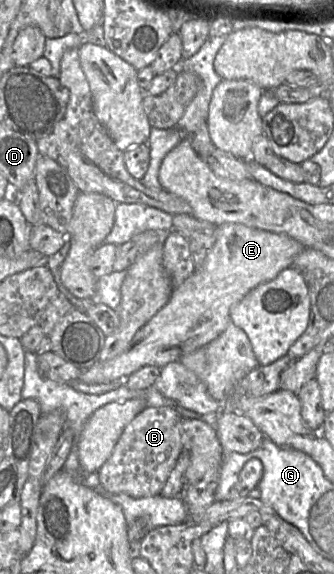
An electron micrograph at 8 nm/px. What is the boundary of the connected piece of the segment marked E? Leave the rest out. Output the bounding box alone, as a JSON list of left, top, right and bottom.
[78,223,303,384]

